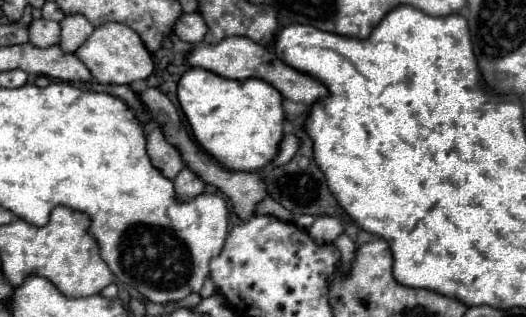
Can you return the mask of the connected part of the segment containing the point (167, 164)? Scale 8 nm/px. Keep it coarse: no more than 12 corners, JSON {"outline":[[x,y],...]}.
{"outline":[[160,127],[148,133],[148,155],[168,179],[184,167],[180,151]]}

